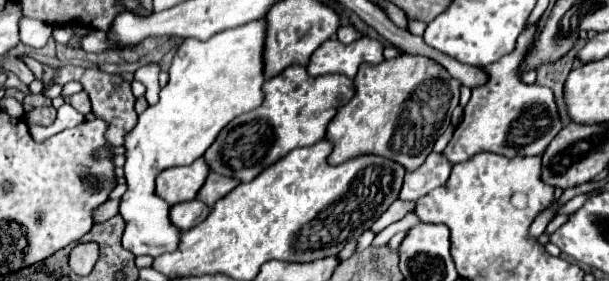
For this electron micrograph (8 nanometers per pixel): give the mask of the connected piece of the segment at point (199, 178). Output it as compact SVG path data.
M198 159L188 167L172 167L156 177L156 193L168 205L192 201L198 189L204 185L206 177L208 165L204 159Z

